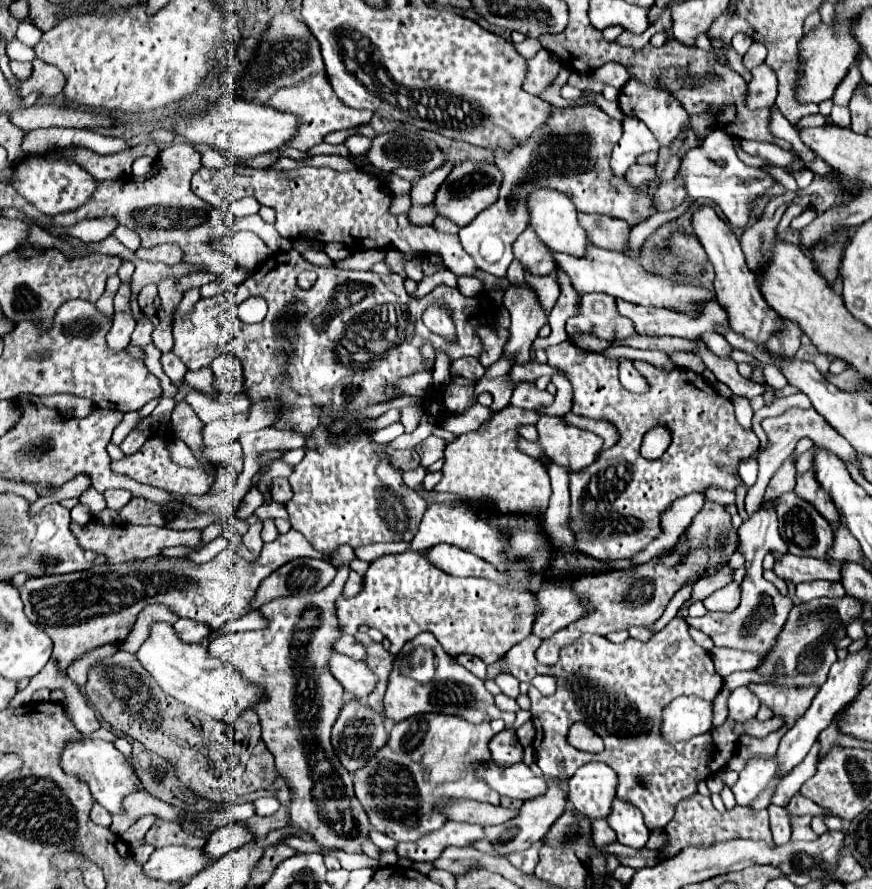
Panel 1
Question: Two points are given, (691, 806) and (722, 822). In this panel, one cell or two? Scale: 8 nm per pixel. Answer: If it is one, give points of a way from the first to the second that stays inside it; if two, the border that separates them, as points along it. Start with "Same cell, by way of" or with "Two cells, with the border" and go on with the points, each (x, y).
Same cell, by way of (705, 816)

